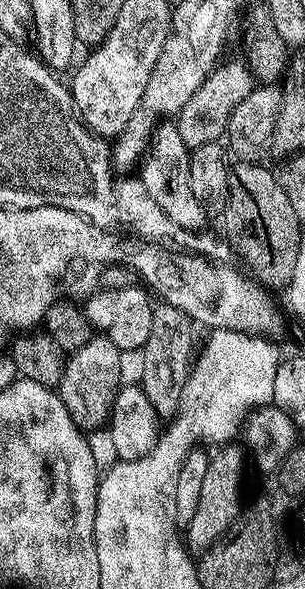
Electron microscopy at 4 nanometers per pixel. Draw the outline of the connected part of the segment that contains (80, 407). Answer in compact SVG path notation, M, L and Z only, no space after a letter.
M93 336L81 348L70 351L63 364L63 375L57 387L59 399L65 404L65 412L84 432L102 430L108 425L115 398L120 392L121 356L117 344L102 336Z

